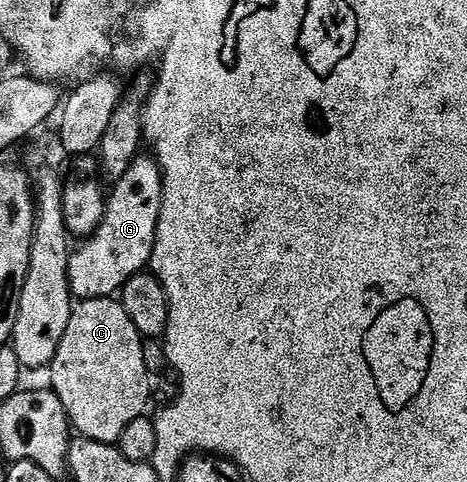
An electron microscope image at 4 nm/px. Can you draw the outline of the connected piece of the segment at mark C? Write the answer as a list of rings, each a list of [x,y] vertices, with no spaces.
[[[117,297],[78,302],[71,309],[68,328],[48,367],[49,385],[64,404],[70,425],[81,437],[117,443],[132,420],[147,413],[150,378],[146,375],[146,350],[142,334],[132,324]]]

